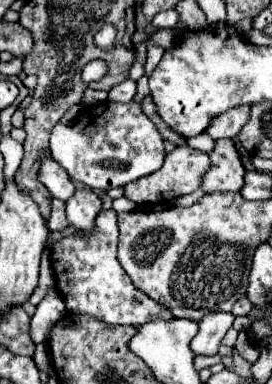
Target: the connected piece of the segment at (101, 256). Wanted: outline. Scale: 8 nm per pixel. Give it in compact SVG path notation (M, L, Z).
M113 210L99 212L95 230L91 234L67 234L51 248L51 268L55 274L55 288L63 296L69 312L83 312L99 318L107 326L145 324L155 320L175 318L165 306L153 302L141 290L135 290L131 278L117 262L117 214Z

